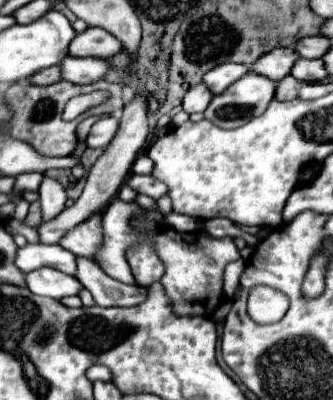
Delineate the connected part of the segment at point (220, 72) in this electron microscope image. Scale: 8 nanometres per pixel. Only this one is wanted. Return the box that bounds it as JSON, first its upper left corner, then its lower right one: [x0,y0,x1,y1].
[203,64,249,94]

